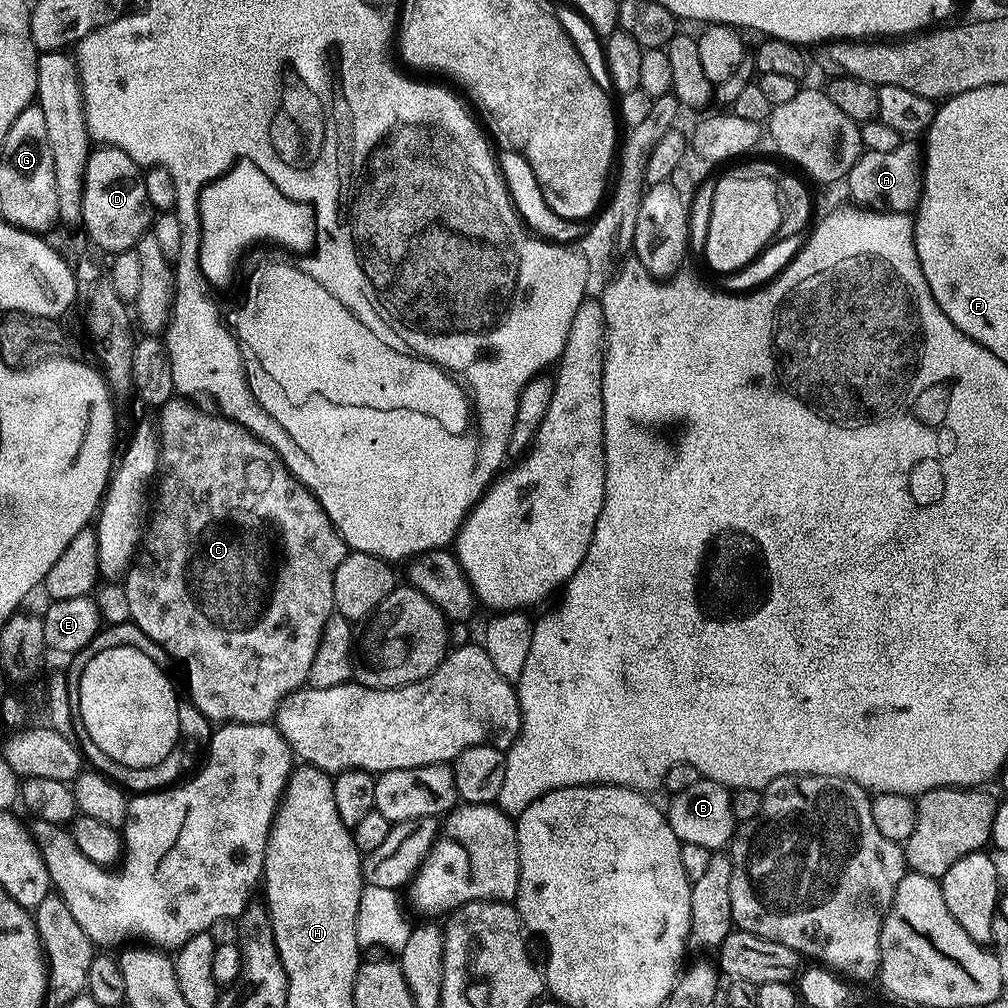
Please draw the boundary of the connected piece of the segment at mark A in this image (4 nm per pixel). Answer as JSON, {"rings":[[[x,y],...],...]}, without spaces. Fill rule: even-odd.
{"rings":[[[901,142],[896,149],[885,153],[861,151],[846,177],[848,192],[855,203],[865,210],[911,213],[920,203],[922,183],[922,152],[912,142]]]}

